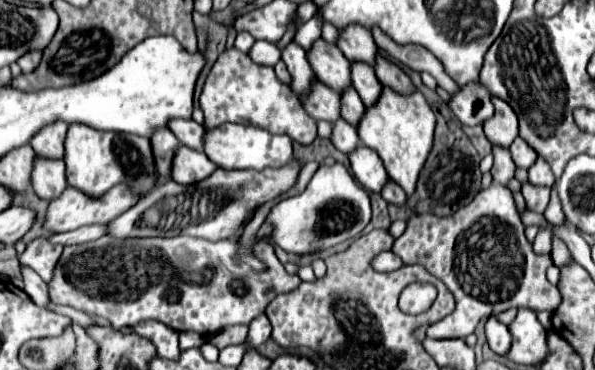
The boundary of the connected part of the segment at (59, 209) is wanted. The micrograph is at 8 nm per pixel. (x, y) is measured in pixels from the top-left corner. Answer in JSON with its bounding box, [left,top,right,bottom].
[45,186,139,232]

